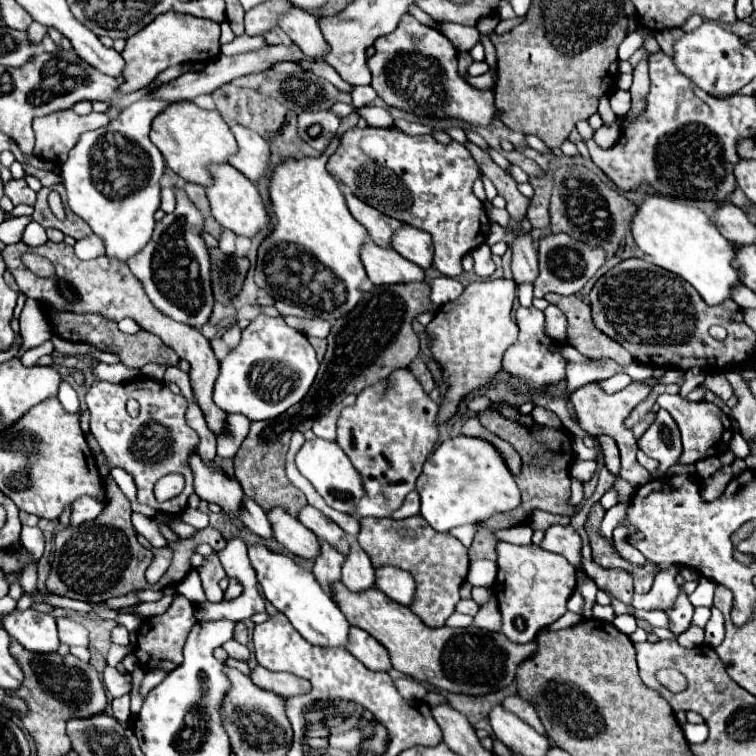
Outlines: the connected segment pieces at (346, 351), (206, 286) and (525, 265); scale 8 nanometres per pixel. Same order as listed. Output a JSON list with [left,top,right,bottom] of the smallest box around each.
[[233,281,435,515],[127,189,213,327],[487,223,537,283]]

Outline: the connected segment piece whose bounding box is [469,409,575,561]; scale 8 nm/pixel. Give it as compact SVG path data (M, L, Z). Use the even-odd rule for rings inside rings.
M489 409L489 411L481 411L479 413L479 421L483 427L487 427L491 433L495 433L497 437L509 441L513 445L513 449L517 449L517 453L521 455L521 475L515 477L517 487L521 489L523 501L517 509L509 511L509 513L497 513L493 517L489 517L487 521L475 523L477 525L477 533L473 539L473 545L469 549L469 559L491 559L497 561L497 543L499 539L493 535L493 531L499 529L511 529L515 525L523 525L529 521L529 515L535 509L547 511L547 513L555 513L555 515L573 515L573 507L569 507L569 497L571 497L571 485L569 485L569 465L573 463L575 455L573 455L573 447L569 441L569 433L563 427L551 427L551 425L523 425L515 419L507 419L503 417L497 409Z

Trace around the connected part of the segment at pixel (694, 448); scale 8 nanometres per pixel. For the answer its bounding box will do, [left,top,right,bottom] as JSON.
[657,395,733,465]

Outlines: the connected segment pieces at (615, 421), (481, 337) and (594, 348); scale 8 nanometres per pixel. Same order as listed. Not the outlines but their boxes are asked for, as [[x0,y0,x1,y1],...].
[[571,381,653,487],[427,279,517,423],[545,293,633,365]]

